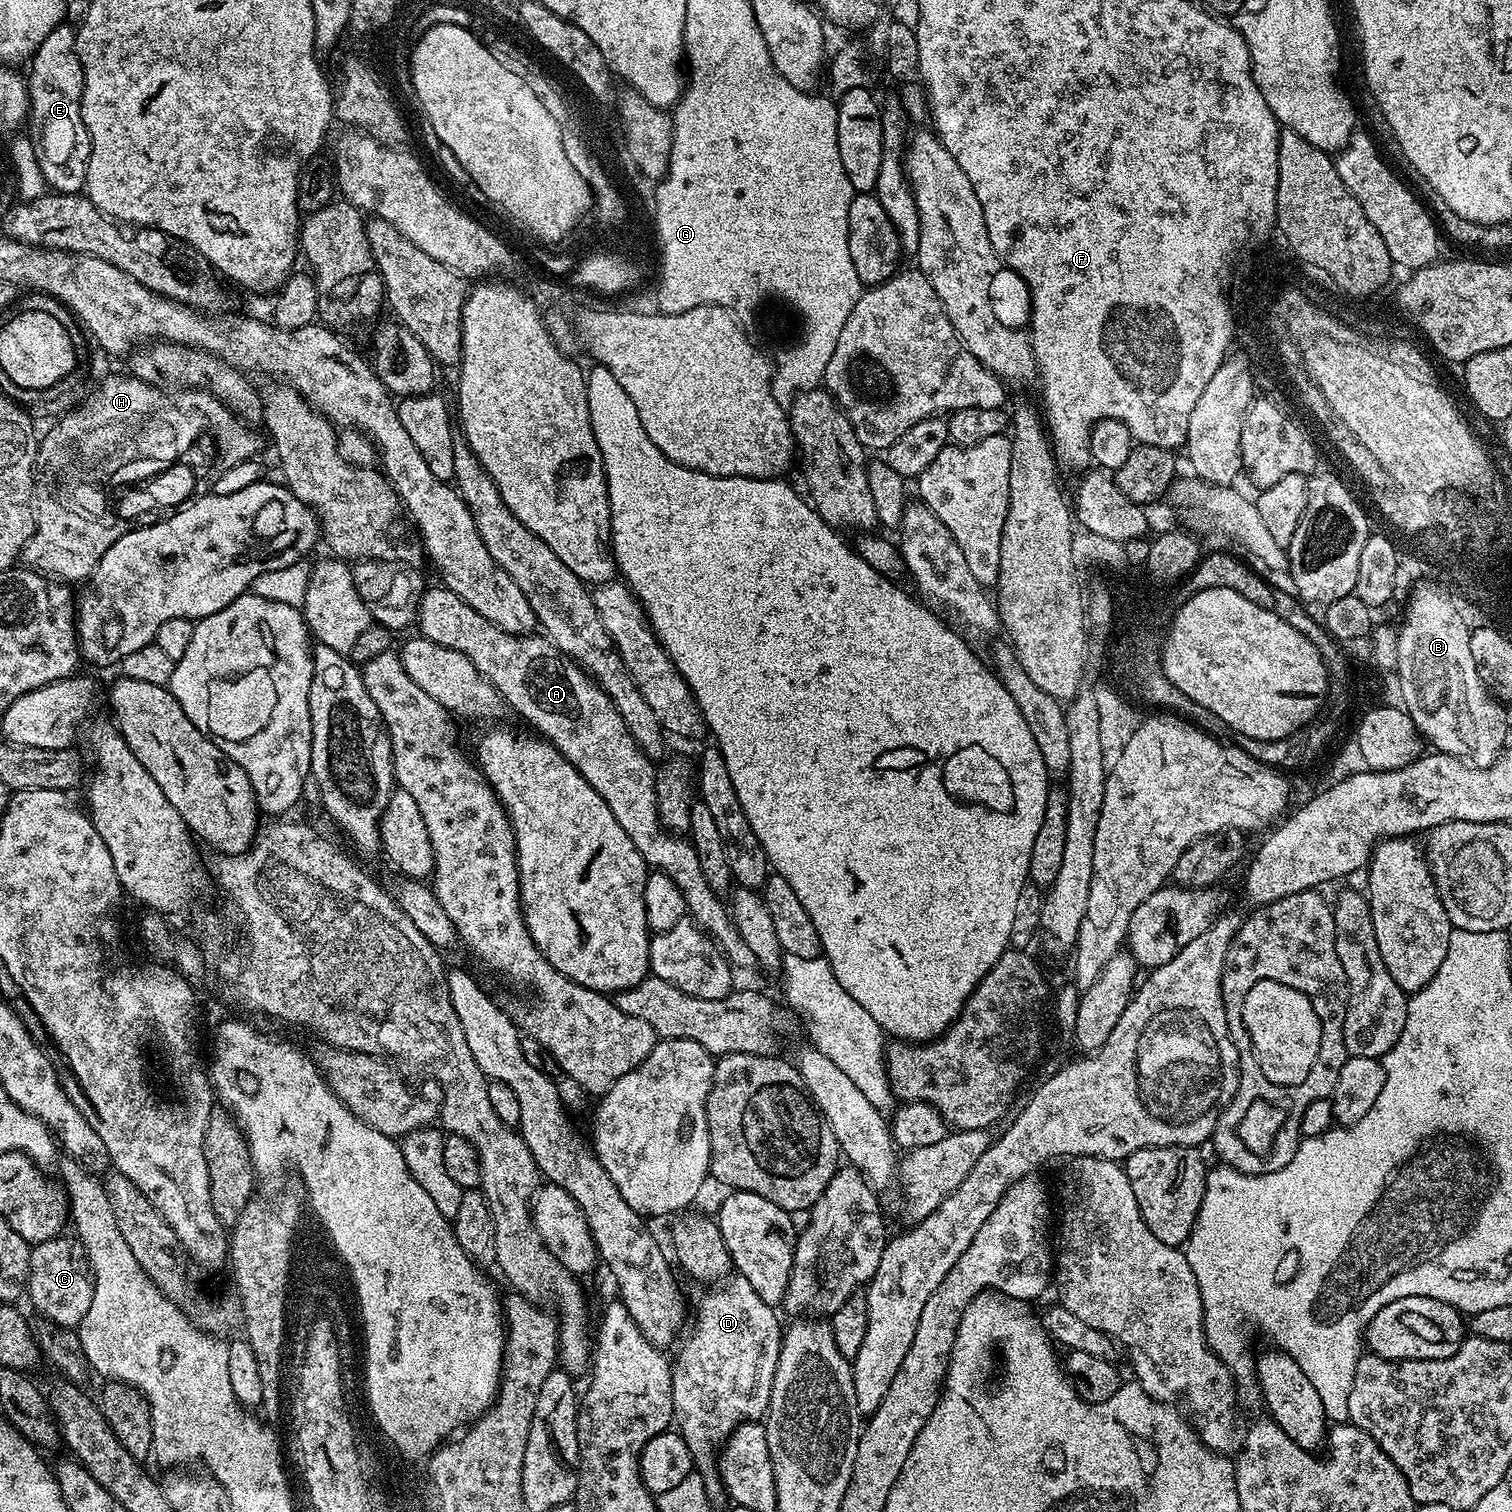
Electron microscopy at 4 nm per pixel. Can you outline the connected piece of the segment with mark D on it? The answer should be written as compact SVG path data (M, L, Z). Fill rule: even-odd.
M739 1274L705 1292L708 1293L696 1304L696 1317L693 1320L691 1317L688 1337L686 1332L679 1341L680 1349L671 1365L672 1415L680 1437L690 1450L695 1471L705 1482L706 1494L712 1502L718 1502L726 1496L724 1481L718 1471L718 1450L723 1449L724 1441L739 1424L759 1421L767 1413L785 1329L776 1317L777 1309L762 1302L762 1298L754 1294L754 1286L750 1286L750 1282Z

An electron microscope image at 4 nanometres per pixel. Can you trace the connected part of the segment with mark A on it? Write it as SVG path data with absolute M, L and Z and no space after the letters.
M435 587L425 596L423 593L418 600L419 635L426 637L430 642L438 642L438 646L446 646L450 650L458 650L458 654L466 654L466 658L470 658L470 662L474 662L476 669L496 687L503 703L507 707L509 704L522 719L532 720L533 726L537 728L535 731L543 739L551 742L579 770L582 778L586 778L586 782L602 797L606 806L610 806L610 814L618 818L618 826L626 830L626 838L634 842L634 850L642 854L644 863L649 869L666 874L672 879L674 886L682 890L682 898L686 898L688 916L720 947L733 969L755 969L754 953L746 946L746 942L742 942L742 934L738 934L738 930L732 925L729 905L720 901L723 900L721 893L710 890L710 882L706 882L706 874L702 874L702 865L698 862L698 854L694 854L692 841L661 827L656 793L657 767L652 766L653 761L645 756L643 750L634 742L614 702L610 702L608 695L596 685L580 665L575 664L568 656L563 656L547 635L510 634L494 626L494 622L482 618L482 614L474 610L474 606L462 602L462 598L458 598L458 594L454 594L449 588Z

